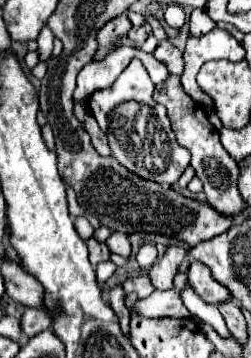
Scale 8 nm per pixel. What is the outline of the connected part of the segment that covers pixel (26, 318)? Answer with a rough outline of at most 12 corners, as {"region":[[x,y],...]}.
{"region":[[25,308],[21,328],[27,338],[51,326],[45,310]]}

